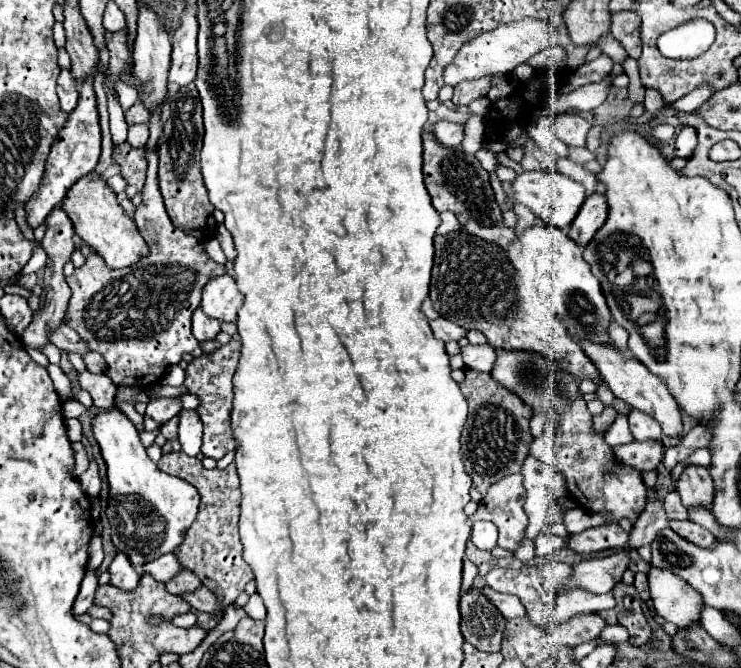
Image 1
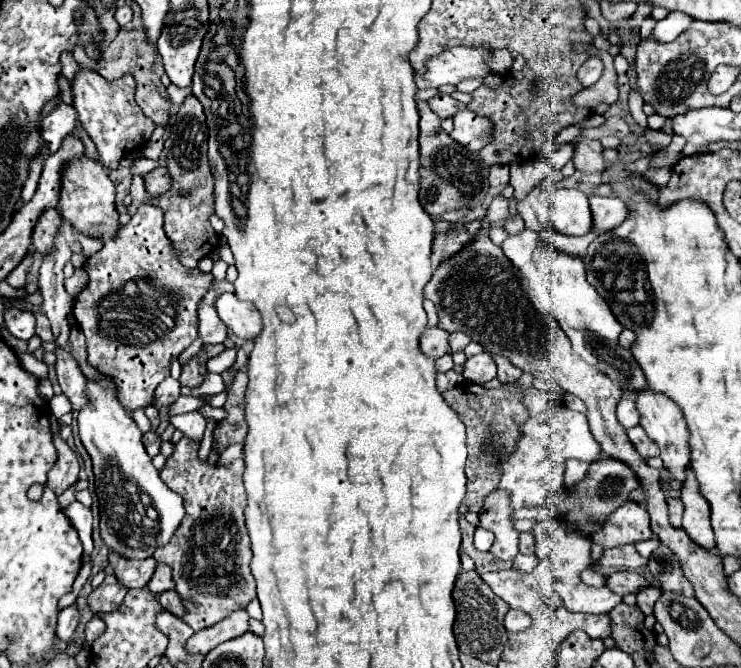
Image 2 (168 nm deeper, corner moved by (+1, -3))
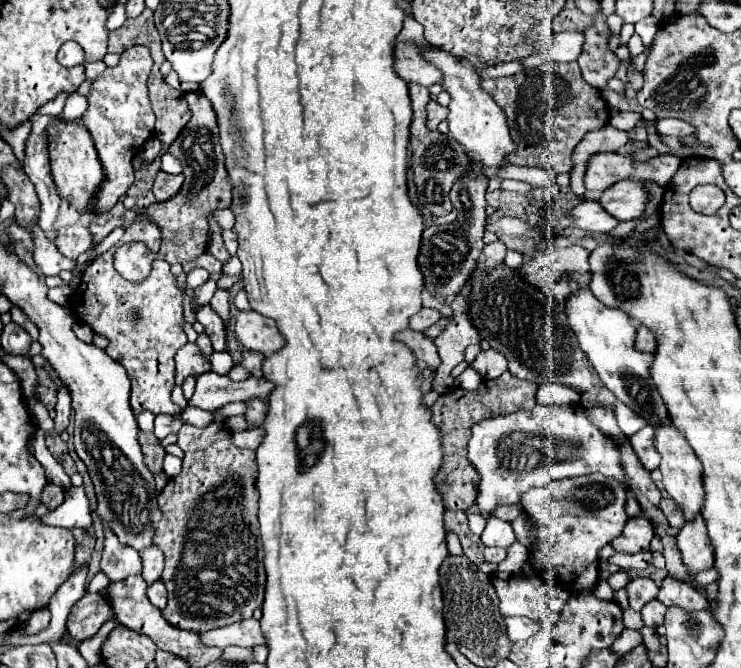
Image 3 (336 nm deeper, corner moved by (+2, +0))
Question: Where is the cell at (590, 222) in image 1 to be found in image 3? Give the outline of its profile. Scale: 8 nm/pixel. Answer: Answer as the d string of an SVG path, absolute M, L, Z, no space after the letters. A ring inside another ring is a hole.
M624 179L612 185L600 197L600 203L604 205L604 209L618 221L638 219L646 211L648 201L650 201L650 195L646 191L646 183L634 181L634 179Z

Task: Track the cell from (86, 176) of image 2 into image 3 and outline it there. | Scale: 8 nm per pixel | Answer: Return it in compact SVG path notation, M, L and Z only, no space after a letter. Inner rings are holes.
M54 117L46 127L48 133L48 153L50 153L50 165L52 165L52 177L58 187L58 193L64 201L74 205L80 213L84 213L92 201L92 193L96 193L96 187L104 179L104 169L100 169L100 159L94 149L90 133L80 125L78 121L66 121L62 117Z

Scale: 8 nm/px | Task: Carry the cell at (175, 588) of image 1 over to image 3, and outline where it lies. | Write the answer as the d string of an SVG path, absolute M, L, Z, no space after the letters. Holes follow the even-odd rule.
M150 545L146 549L140 551L142 557L142 575L146 579L146 583L150 585L152 581L158 581L162 577L162 569L164 569L164 555L156 545Z

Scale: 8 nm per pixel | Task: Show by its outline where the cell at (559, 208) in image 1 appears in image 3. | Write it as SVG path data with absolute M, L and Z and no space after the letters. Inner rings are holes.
M580 201L572 209L572 219L576 227L604 235L608 235L620 223L612 215L608 215L600 203L594 201Z

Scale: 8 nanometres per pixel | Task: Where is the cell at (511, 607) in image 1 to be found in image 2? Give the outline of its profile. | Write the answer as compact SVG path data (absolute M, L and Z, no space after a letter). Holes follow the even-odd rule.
M513 608L507 610L507 614L505 614L505 628L507 628L509 632L521 632L521 630L525 630L529 624L531 624L531 618L529 618L527 614L523 614L523 612L519 612L519 610L513 610Z

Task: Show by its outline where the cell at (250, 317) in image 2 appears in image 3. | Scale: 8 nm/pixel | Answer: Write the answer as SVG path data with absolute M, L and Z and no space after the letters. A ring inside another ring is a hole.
M240 311L236 317L236 337L248 351L262 355L276 353L284 347L284 337L280 335L276 323L256 311Z

